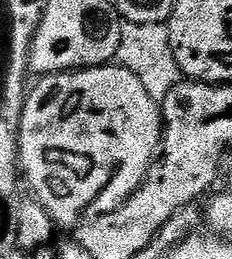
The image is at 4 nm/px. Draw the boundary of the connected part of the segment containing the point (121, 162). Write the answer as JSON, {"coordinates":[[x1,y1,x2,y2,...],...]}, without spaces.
{"coordinates":[[105,65,102,67,86,67,83,71,61,71,58,75,45,75,39,80,36,88,27,92,24,101,24,112,22,113,22,125,20,126,20,158,18,160,19,170,22,172,22,179,28,182,28,187,36,202,41,203,52,218,57,228,71,229,84,222,85,219,110,213,114,208,125,203,138,189,138,185,148,172,148,165,153,155,157,154,160,146,160,133,162,130,162,111,158,103,150,97,143,88,139,77,121,65]]}

